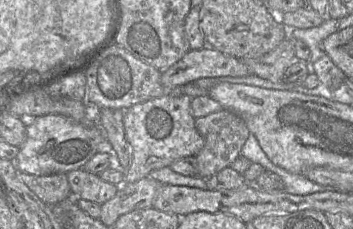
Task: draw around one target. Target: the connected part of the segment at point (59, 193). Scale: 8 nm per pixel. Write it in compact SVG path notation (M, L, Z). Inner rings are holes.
M24 172L19 178L45 203L55 205L65 200L71 193L66 173L37 176Z

